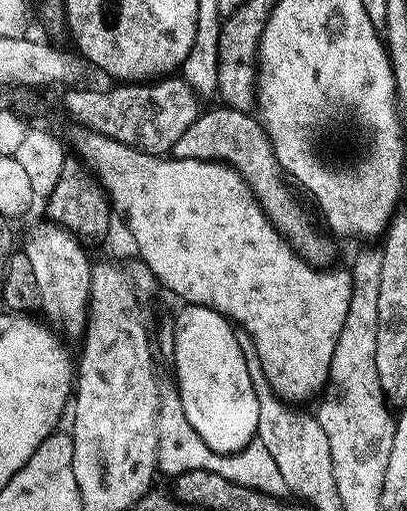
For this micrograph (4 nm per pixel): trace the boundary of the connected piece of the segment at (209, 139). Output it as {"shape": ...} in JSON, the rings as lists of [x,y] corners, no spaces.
{"shape":[[[225,103],[219,106],[219,109],[207,108],[199,114],[195,122],[177,139],[172,150],[173,156],[177,159],[221,161],[224,165],[234,166],[250,186],[258,206],[266,212],[267,219],[274,224],[290,248],[309,265],[325,266],[329,262],[326,260],[334,253],[335,238],[327,235],[321,228],[318,230],[309,211],[298,202],[291,182],[284,176],[274,158],[274,148],[270,146],[261,124],[253,116],[250,118],[251,114],[245,109],[232,109]]]}

